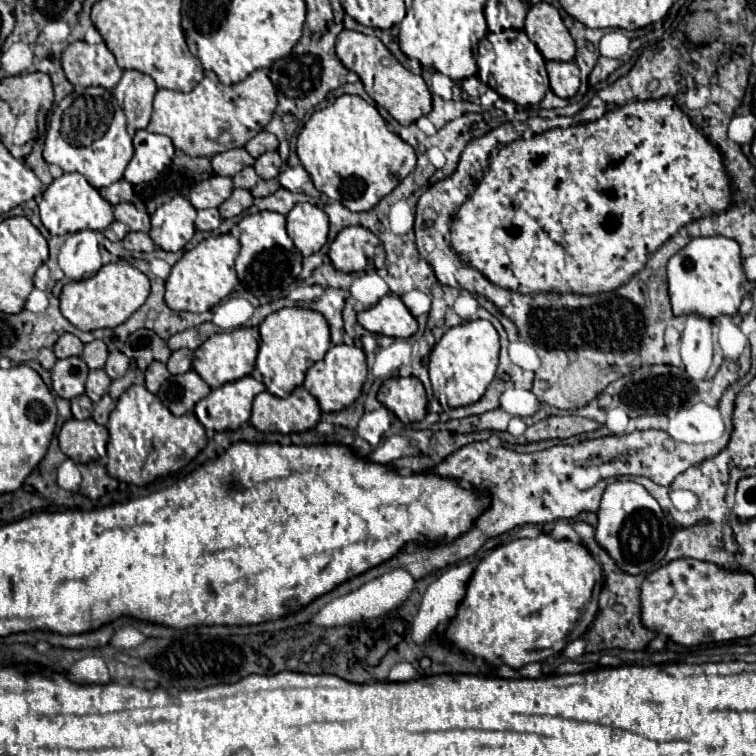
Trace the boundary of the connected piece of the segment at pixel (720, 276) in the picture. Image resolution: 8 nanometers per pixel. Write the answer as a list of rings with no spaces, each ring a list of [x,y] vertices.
[[[696,237],[668,261],[670,301],[676,315],[698,313],[708,319],[736,315],[746,293],[746,283],[748,279],[742,269],[740,247],[728,237]]]

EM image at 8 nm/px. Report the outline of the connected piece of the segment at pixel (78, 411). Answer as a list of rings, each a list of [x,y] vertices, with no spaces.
[[[88,395],[74,397],[70,403],[72,403],[72,415],[76,419],[88,419],[88,417],[92,417],[92,401],[88,399]]]

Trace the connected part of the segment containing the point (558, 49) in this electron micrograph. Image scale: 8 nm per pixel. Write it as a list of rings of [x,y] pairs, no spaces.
[[[550,3],[530,5],[524,31],[528,39],[538,47],[538,51],[544,55],[544,59],[574,61],[576,55],[574,39],[570,37],[566,25],[562,23],[558,9],[552,7]]]

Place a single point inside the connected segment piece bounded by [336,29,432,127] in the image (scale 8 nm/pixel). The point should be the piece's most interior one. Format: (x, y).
(404, 95)

